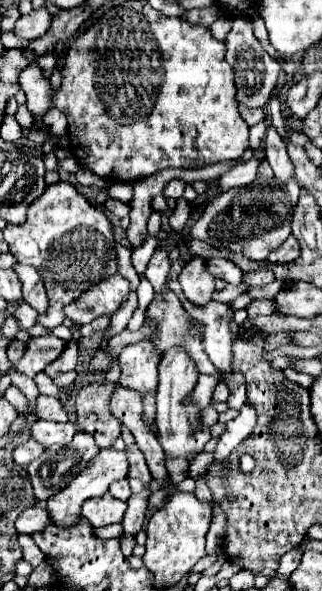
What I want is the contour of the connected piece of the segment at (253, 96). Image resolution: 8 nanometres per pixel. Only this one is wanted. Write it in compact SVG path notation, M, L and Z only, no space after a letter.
M229 34L225 44L227 44L225 60L231 64L231 68L235 72L235 86L237 86L235 98L237 98L237 102L247 108L263 108L277 88L281 64L277 60L273 60L263 50L263 46L255 38L255 34Z

